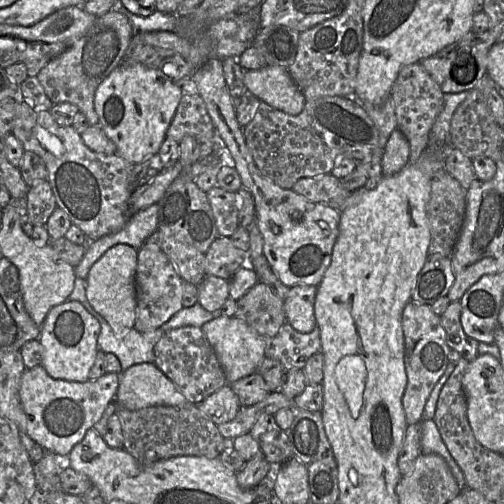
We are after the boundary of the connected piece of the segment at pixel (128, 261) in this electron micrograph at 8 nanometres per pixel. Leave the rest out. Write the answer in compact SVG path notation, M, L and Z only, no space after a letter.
M117 244L95 262L85 280L86 296L90 305L108 322L116 333L127 333L135 325L137 264L138 250L128 244Z

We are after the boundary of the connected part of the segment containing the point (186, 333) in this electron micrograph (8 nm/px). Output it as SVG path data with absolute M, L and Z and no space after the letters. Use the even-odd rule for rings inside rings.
M184 326L169 330L155 344L154 355L154 364L174 383L189 403L197 405L228 383L213 348L199 327Z

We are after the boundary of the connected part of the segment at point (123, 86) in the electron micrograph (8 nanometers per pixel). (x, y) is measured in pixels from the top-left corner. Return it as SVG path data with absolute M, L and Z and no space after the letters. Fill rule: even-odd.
M122 63L101 82L95 92L98 125L115 143L116 154L137 164L159 154L182 95L181 88L160 69L149 68L141 63Z

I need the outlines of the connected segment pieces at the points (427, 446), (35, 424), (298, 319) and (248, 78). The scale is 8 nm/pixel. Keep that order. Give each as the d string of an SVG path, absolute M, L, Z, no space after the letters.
M433 420L421 421L421 452L423 454L437 454L441 456L448 464L455 480L461 489L467 487L464 474L458 464L450 455L445 443L443 442L440 432Z
M42 364L27 369L20 380L19 395L27 418L27 433L46 452L67 456L98 422L107 406L116 399L119 374L107 372L96 380L70 382L52 378Z
M296 285L290 287L284 300L286 322L300 333L309 333L317 326L314 303L317 286Z
M265 66L259 70L246 70L244 72L244 84L261 101L281 110L289 115L298 115L304 109L306 99L291 78L288 68L283 66Z

